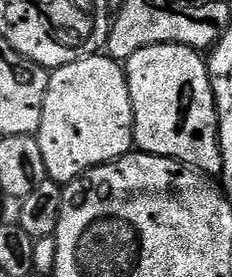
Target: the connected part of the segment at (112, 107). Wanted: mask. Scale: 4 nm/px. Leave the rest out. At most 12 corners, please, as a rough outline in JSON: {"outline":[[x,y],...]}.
{"outline":[[121,64],[48,76],[38,140],[53,183],[133,150]]}

